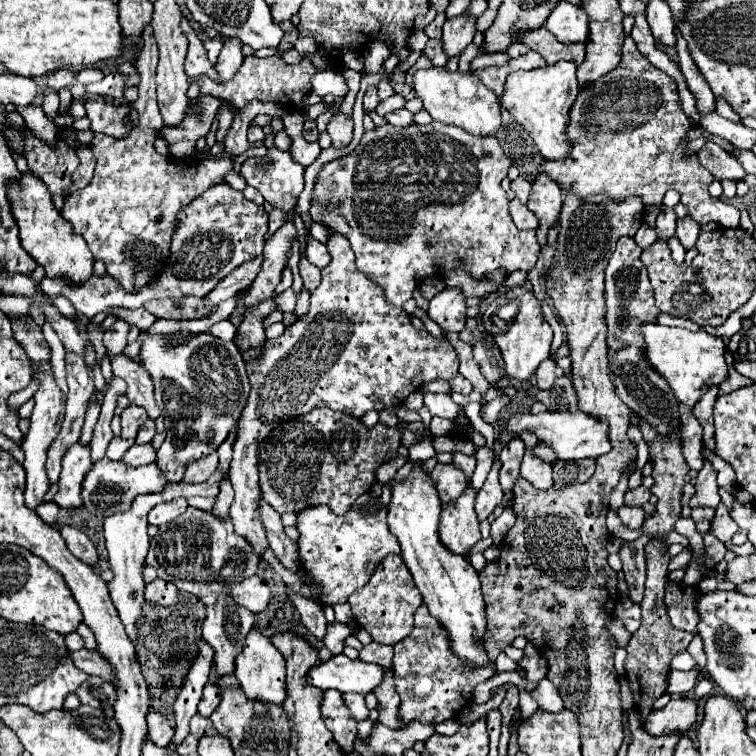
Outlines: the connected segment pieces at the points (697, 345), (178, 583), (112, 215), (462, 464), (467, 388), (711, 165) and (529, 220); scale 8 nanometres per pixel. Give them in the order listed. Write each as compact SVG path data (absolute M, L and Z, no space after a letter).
M656 322L642 324L644 334L644 358L650 368L658 372L672 388L676 400L684 406L694 406L710 384L720 384L728 376L728 364L724 360L722 338L710 336L704 330L690 332L684 328L660 326Z
M188 508L182 516L172 520L172 524L160 526L158 534L150 540L146 564L154 566L158 576L172 582L180 592L194 594L206 604L208 614L202 638L214 650L214 668L218 676L234 674L234 660L254 624L254 614L232 602L230 586L256 574L260 562L252 546L234 532L230 518L222 520L198 508Z
M148 24L142 36L144 48L136 60L136 70L142 80L138 84L138 100L132 106L138 110L140 122L126 138L120 140L94 134L90 144L96 156L94 178L86 188L68 194L62 210L62 216L72 222L74 232L84 236L94 258L102 260L106 272L128 292L138 292L152 284L152 280L156 280L156 276L164 270L164 264L168 264L172 232L176 230L176 216L180 208L186 208L196 196L200 196L200 192L212 188L212 184L224 182L224 176L232 172L230 156L220 160L174 160L156 152L154 142L164 122L160 120L160 110L156 106L154 74L158 48L152 35L153 28Z
M452 452L452 464L456 464L456 468L460 468L466 474L466 480L470 482L474 468L476 468L476 458L464 456L462 452Z
M454 376L450 380L450 388L452 388L452 392L458 392L458 394L470 394L472 392L472 384L464 376Z
M706 142L696 152L696 156L698 156L700 164L704 168L708 168L716 180L724 180L724 178L740 180L742 176L746 176L744 168L738 164L738 160L734 156L730 156L724 148L720 148L714 142Z
M517 197L509 202L509 213L514 224L516 224L520 230L528 230L528 228L536 228L536 226L538 226L536 216L532 216L532 214L524 208L524 204L520 204L520 200Z

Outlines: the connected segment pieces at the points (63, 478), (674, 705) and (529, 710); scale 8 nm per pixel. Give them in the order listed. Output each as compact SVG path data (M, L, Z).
M74 444L72 448L68 448L68 452L62 458L62 474L58 480L60 490L54 496L54 502L60 508L66 508L66 510L82 508L84 502L80 496L80 488L82 488L84 476L88 474L90 468L92 468L92 460L90 460L88 446Z
M670 700L662 710L650 710L648 718L642 722L642 730L660 736L674 730L688 730L696 722L696 702L694 700Z
M520 691L519 696L519 707L521 709L522 721L526 721L534 714L534 712L536 712L538 704L527 691Z

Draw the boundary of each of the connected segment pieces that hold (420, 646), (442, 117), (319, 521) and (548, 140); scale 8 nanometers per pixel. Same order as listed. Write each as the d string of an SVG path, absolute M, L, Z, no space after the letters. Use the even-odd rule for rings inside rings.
M424 604L416 610L414 628L408 638L394 644L394 680L396 692L400 696L400 724L408 724L410 720L420 722L444 722L456 718L458 712L472 702L472 692L476 684L488 680L496 674L494 664L482 668L470 668L458 660L458 656L448 646L448 636L444 628L428 614Z
M428 68L418 70L414 74L414 84L418 98L424 102L424 110L438 122L458 126L474 136L496 136L502 126L500 104L496 94L482 84L476 74L460 74L460 72L446 72L444 68Z
M370 494L360 496L352 504L346 516L334 516L328 506L312 506L298 514L298 556L300 556L300 578L308 586L320 590L324 604L346 602L352 592L362 588L376 564L390 552L400 552L398 540L390 534L386 524L386 508L378 498ZM368 504L368 512L364 506Z
M562 60L560 64L548 64L542 68L512 72L504 84L500 104L530 134L530 138L536 142L540 154L546 160L562 160L570 152L568 148L570 142L564 136L564 128L568 124L568 110L576 94L578 94L576 64Z

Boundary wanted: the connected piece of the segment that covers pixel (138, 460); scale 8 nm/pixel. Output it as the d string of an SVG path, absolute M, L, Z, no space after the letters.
M150 444L146 446L132 446L124 456L122 456L122 462L128 464L128 466L144 466L144 464L150 464L156 460L156 452Z

